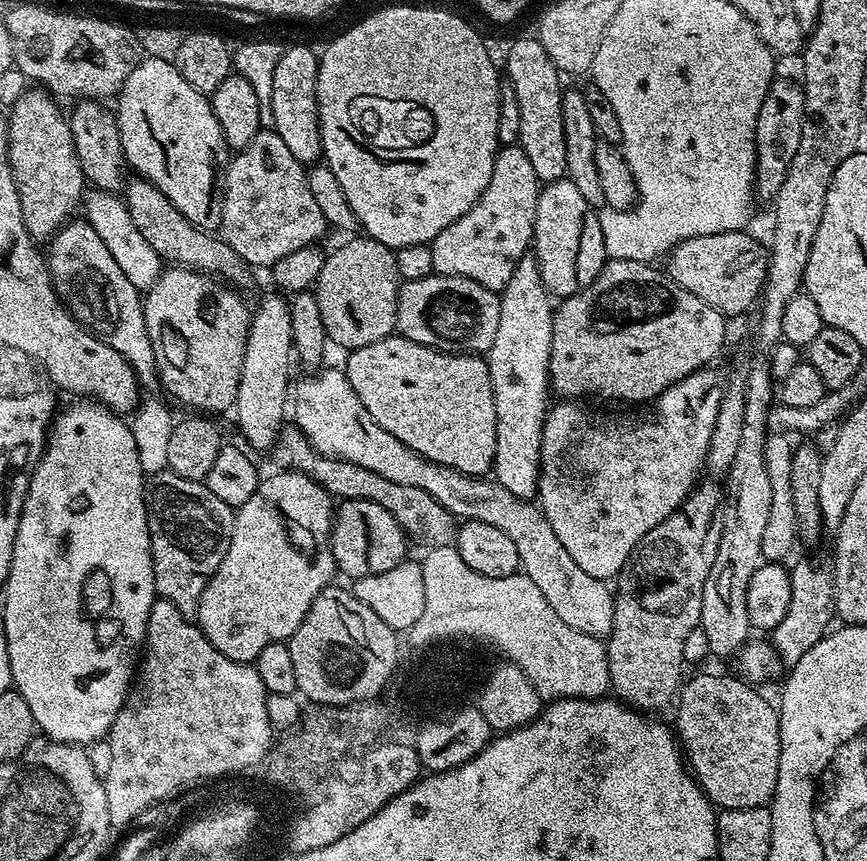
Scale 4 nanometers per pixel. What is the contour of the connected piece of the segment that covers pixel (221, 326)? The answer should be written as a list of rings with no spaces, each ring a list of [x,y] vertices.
[[[168,266],[143,297],[146,329],[153,343],[161,389],[168,391],[178,403],[192,408],[188,410],[212,414],[208,412],[224,412],[227,408],[229,411],[236,403],[250,319],[250,308],[239,295],[243,296],[235,287],[225,286],[219,279],[209,278],[194,268]]]

